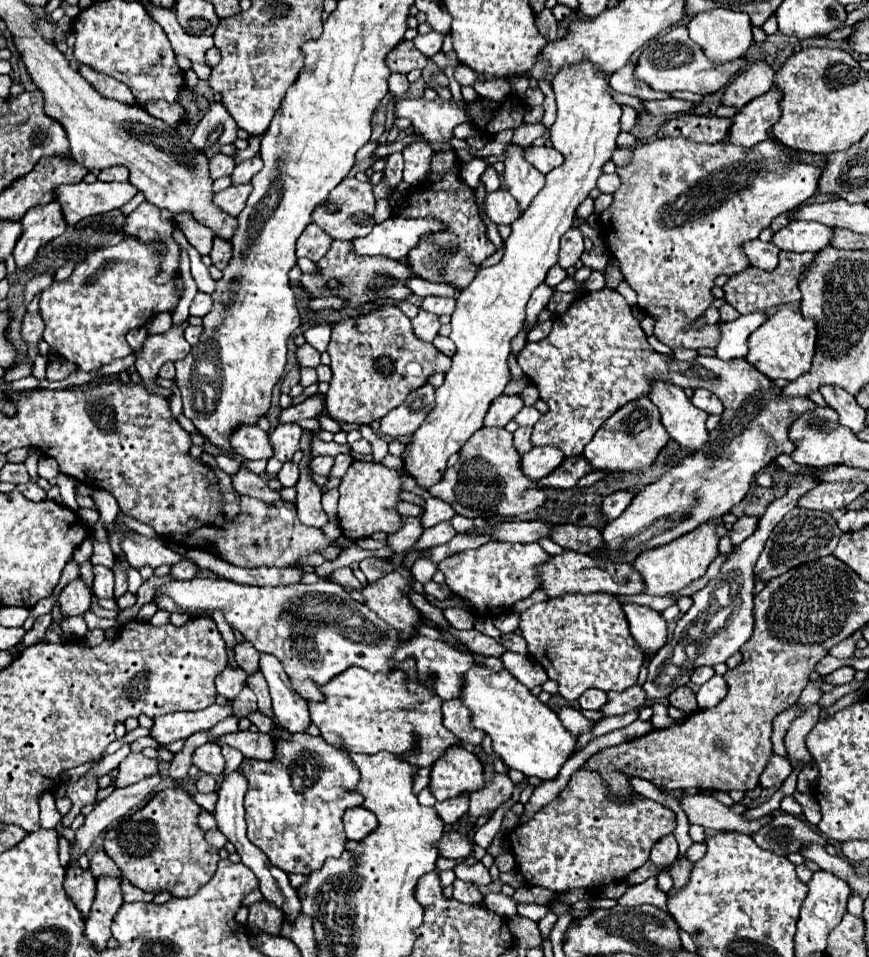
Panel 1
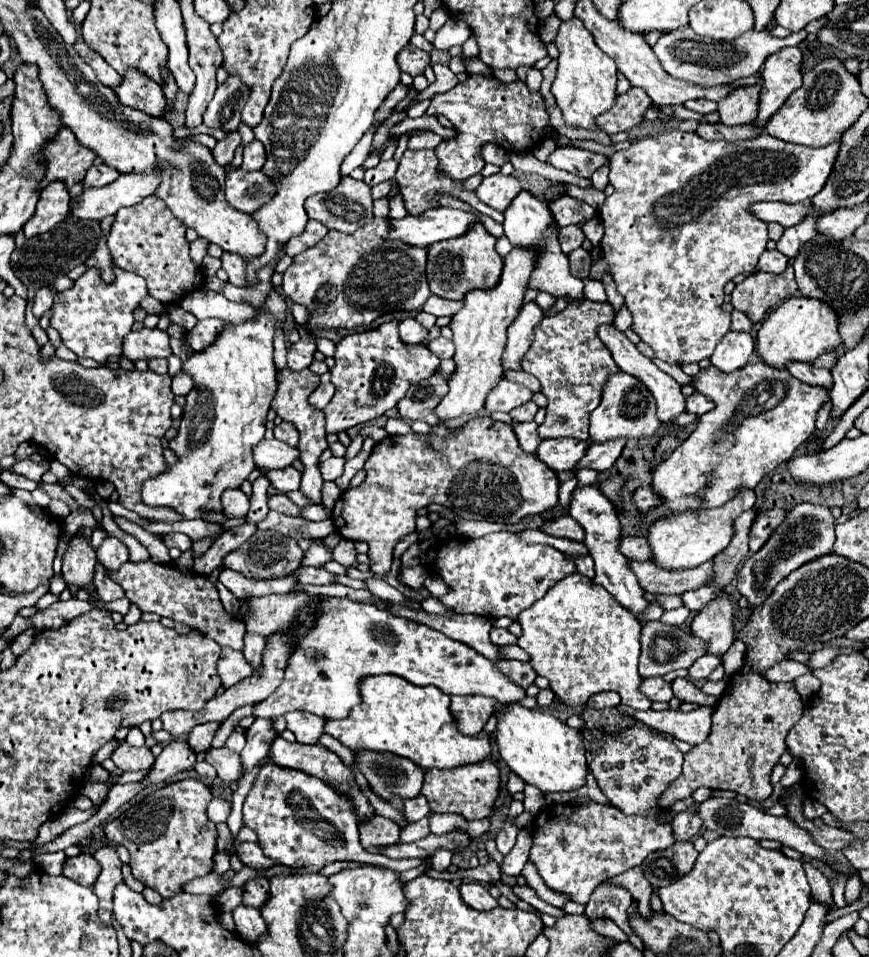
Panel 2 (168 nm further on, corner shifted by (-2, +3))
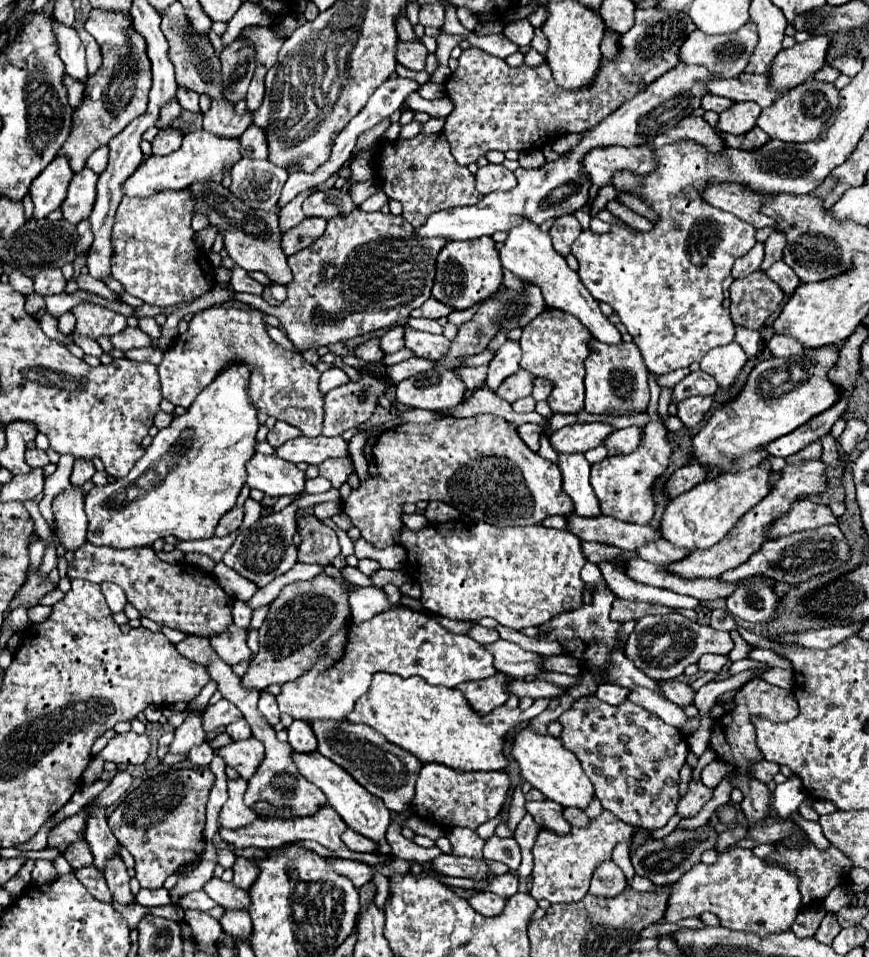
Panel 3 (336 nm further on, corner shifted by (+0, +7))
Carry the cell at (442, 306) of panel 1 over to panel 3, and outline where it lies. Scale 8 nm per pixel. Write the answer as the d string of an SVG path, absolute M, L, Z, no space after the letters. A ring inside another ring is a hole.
M429 299L429 301L425 301L421 307L417 307L417 309L413 309L413 313L411 313L411 317L425 317L425 319L439 319L439 317L445 317L445 315L449 315L451 313L451 309L447 307L447 305L443 305L441 301L437 301L437 299Z

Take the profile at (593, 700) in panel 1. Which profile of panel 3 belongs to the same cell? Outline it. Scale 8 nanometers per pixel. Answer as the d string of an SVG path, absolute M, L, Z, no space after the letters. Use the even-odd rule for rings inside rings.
M605 683L605 685L601 685L601 687L597 689L595 695L597 695L601 701L609 703L609 705L619 705L619 703L623 703L623 701L627 699L629 689L621 689L621 685L609 685L609 683Z

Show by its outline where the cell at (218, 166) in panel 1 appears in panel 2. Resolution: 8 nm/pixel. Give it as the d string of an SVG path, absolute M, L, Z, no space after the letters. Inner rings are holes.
M235 131L235 133L227 133L227 139L219 141L217 147L211 151L213 157L215 157L215 161L217 161L221 167L225 167L225 165L229 165L229 163L233 161L233 155L235 155L235 149L237 149L239 141L241 141L241 137L239 137L237 131Z

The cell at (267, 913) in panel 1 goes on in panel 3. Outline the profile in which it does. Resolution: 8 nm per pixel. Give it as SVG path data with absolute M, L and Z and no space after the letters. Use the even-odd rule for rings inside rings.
M237 857L235 863L233 863L233 873L235 873L233 885L237 885L239 889L247 891L249 885L253 885L253 881L257 879L259 869L257 869L257 865L253 861L249 861L245 857Z

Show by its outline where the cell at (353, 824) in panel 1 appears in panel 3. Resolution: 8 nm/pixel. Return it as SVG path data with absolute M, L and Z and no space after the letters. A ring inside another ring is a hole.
M391 823L391 827L387 829L387 841L393 849L393 855L399 857L399 859L405 859L405 861L413 861L413 863L429 863L433 861L435 857L441 855L441 851L437 847L429 847L429 849L423 849L419 845L415 845L411 839L405 839L401 835L401 827Z

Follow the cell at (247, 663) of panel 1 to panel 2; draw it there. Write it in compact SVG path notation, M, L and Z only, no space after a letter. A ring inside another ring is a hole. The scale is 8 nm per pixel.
M149 561L141 563L127 563L117 573L107 571L111 579L115 579L127 593L127 599L135 605L139 605L141 611L153 611L161 617L169 617L179 623L187 623L191 629L199 629L213 641L217 641L221 647L231 647L235 651L243 651L243 637L245 637L245 625L241 621L231 619L221 601L215 585L195 571L179 571L175 565L159 565Z

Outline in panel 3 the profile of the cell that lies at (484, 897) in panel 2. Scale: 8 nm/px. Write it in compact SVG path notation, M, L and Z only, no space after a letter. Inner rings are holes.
M475 893L469 899L469 905L485 917L495 917L505 909L505 899L501 899L495 893Z

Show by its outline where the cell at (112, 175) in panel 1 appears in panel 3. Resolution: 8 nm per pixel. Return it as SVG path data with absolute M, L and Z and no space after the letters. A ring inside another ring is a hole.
M81 169L79 173L73 175L67 199L61 203L61 213L63 221L69 221L73 225L81 223L83 219L89 217L93 203L95 203L95 183L97 183L97 173L91 169Z

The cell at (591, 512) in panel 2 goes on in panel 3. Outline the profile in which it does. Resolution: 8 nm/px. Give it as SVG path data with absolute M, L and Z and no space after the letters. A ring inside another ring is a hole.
M559 453L559 469L563 473L563 489L575 503L575 513L581 517L601 515L597 497L589 483L591 463L583 453Z

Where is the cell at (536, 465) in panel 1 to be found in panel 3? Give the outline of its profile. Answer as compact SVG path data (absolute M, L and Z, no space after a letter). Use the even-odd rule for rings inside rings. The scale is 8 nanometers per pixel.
M603 421L597 423L573 423L551 435L551 445L559 453L585 453L591 447L597 447L605 441L615 427Z

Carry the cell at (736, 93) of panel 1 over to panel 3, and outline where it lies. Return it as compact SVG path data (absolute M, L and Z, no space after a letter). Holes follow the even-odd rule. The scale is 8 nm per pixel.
M735 103L731 109L721 113L717 129L723 133L745 135L749 129L755 127L759 113L761 113L761 107L757 103Z

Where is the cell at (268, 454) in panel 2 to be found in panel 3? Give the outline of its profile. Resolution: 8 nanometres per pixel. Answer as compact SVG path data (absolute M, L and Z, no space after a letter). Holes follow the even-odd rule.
M297 437L287 441L277 449L277 457L299 463L305 461L309 465L319 465L325 459L335 459L335 457L349 457L349 443L343 437Z

